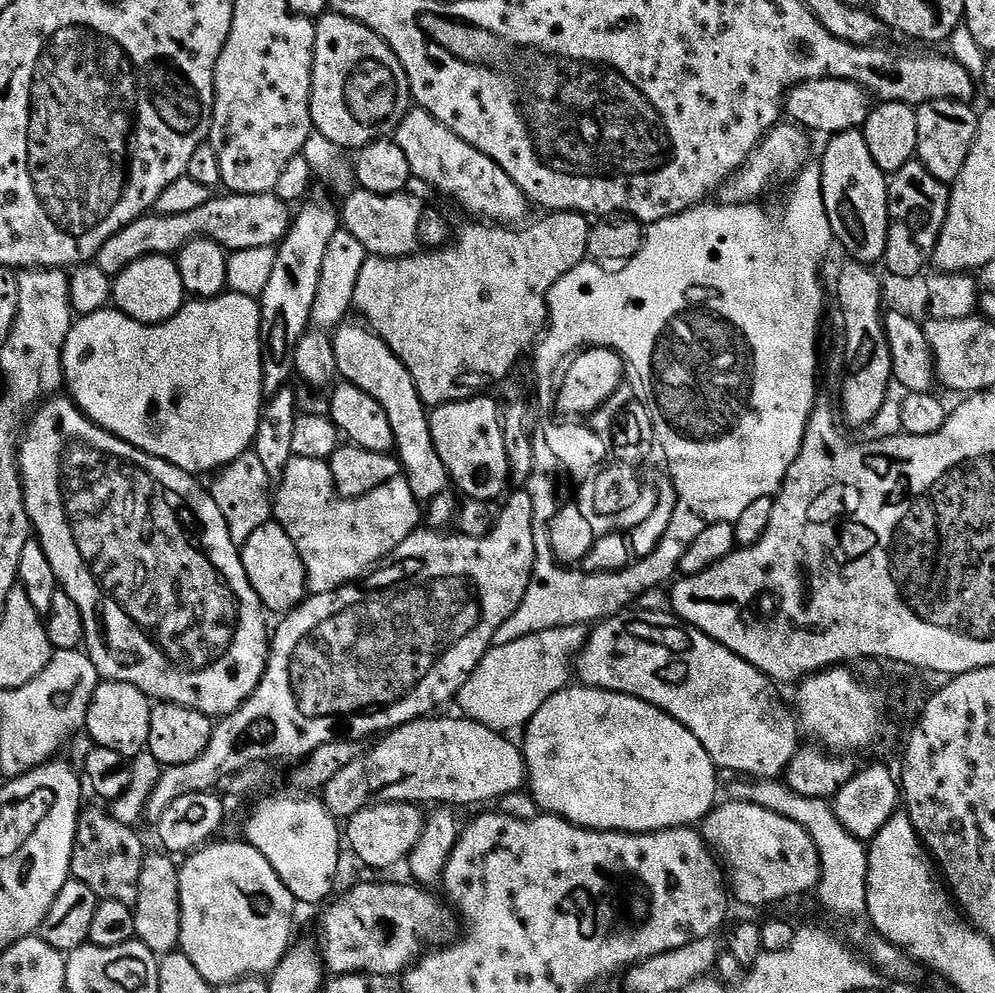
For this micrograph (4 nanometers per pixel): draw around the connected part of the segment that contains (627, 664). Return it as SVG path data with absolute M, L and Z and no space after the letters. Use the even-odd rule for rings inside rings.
M637 607L599 621L593 627L596 629L587 633L574 664L578 680L580 676L579 683L590 688L605 688L608 692L621 692L661 708L667 716L686 726L698 742L702 742L717 769L729 768L734 772L732 774L743 774L748 778L783 777L798 747L798 720L793 709L784 705L779 692L781 689L753 664L702 630L681 620L671 611L660 611L664 610Z

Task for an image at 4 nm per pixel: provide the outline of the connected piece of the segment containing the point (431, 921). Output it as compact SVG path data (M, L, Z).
M407 883L356 884L327 905L329 908L320 916L318 951L333 977L353 974L399 977L429 946L444 946L457 939L457 913L439 895L431 896L428 893L431 891Z

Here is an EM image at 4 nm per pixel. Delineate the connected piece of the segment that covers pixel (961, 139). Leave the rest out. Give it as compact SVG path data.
M931 100L916 108L918 122L918 146L916 156L921 164L934 174L942 183L951 185L962 174L970 146L978 130L978 112L972 109L971 103L962 100Z

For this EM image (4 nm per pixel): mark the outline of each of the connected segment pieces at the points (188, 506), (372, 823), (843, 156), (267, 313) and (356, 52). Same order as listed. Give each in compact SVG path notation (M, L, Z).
M52 398L47 402L39 405L35 409L34 415L27 421L26 431L23 433L20 442L20 473L22 474L22 482L24 483L24 493L26 494L26 510L32 519L32 527L34 529L35 539L39 540L42 550L50 560L53 566L54 574L59 587L66 594L70 594L70 598L74 598L74 602L78 602L78 610L82 610L82 622L84 623L84 642L83 647L88 653L88 657L94 662L94 666L98 670L101 681L117 680L118 682L126 682L132 684L138 690L142 690L153 701L167 702L170 704L181 704L187 708L193 708L202 713L203 716L209 718L223 718L229 712L236 712L246 703L254 694L254 690L260 685L260 680L264 676L264 671L268 665L268 649L270 647L270 624L268 628L269 617L266 615L264 604L258 598L258 594L254 590L254 586L250 586L250 578L246 578L246 570L244 563L240 557L241 549L231 540L230 530L227 526L227 520L219 510L218 504L212 497L211 491L207 487L200 485L193 473L182 470L178 466L174 466L170 462L166 462L157 456L151 456L149 452L144 452L140 448L135 448L133 444L128 444L122 438L118 438L114 434L110 434L104 428L99 428L89 416L84 415L76 404L70 398Z
M372 804L355 812L346 824L346 844L352 847L352 852L368 868L392 868L395 864L403 865L406 857L414 850L418 838L422 838L425 813L414 804Z
M863 131L837 132L831 137L820 169L820 199L830 218L832 235L858 264L869 266L883 261L888 245L889 177L874 162Z
M311 200L303 205L305 208L301 212L295 213L288 233L276 248L270 282L266 282L266 290L262 290L258 297L265 397L278 394L278 390L291 381L288 379L296 376L298 342L302 342L312 324L314 298L318 298L318 286L322 278L322 262L326 258L330 238L334 238L334 234L342 228L342 216L337 205L335 208L328 200Z
M329 11L315 21L316 45L312 63L312 127L342 150L359 150L376 140L391 137L413 107L412 87L402 62L390 46L365 24Z

